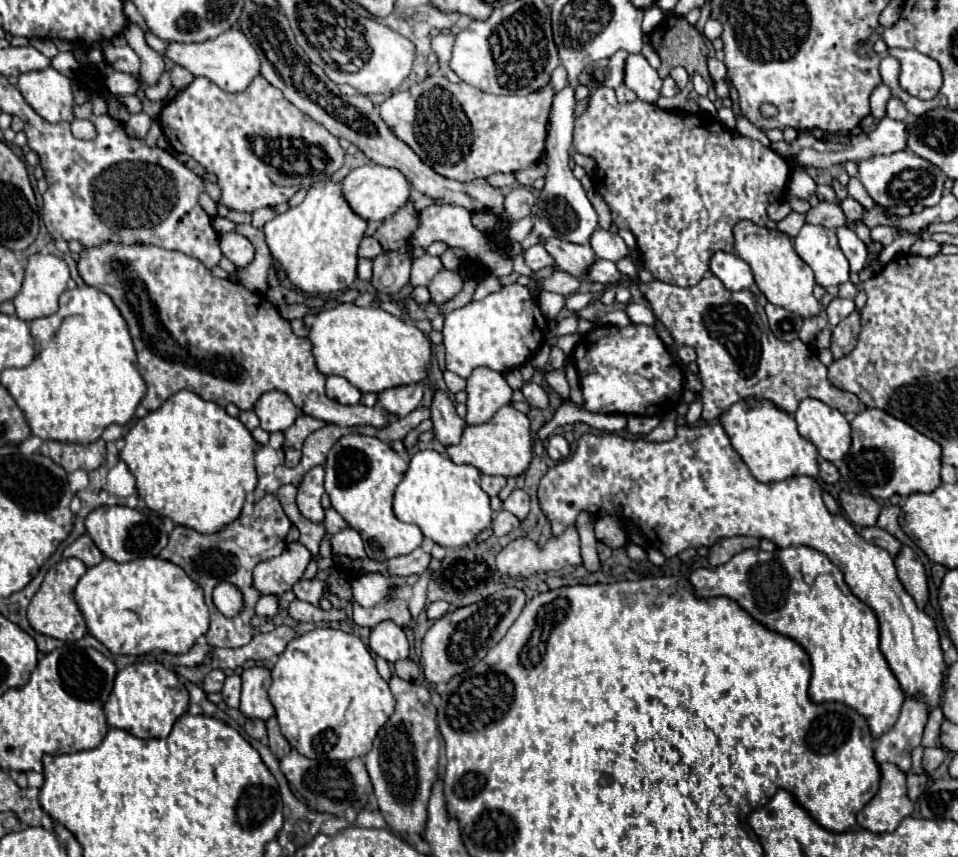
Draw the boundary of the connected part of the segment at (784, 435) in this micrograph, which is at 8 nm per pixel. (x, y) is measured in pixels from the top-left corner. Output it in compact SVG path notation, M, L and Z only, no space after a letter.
M746 400L734 404L728 412L720 416L734 450L750 468L758 482L780 482L790 476L810 476L818 478L818 450L802 438L796 430L796 422L790 414L782 412L764 400Z

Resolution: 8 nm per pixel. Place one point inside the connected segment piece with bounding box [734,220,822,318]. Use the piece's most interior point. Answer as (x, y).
(783, 277)

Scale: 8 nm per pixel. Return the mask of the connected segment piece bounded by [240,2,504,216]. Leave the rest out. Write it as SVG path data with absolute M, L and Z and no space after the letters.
M248 2L242 10L242 16L240 16L240 30L254 44L254 48L262 60L262 76L272 86L282 90L282 94L296 108L300 108L312 120L320 122L336 138L346 138L348 142L356 144L372 162L386 166L386 168L400 170L408 178L408 182L412 184L414 190L436 198L438 204L458 204L470 212L478 210L478 208L486 208L494 216L502 214L504 196L500 190L492 188L484 178L464 184L464 182L456 182L456 180L436 174L430 166L426 166L416 156L416 152L406 142L402 142L400 138L396 138L396 134L392 134L392 130L380 118L378 110L374 108L374 104L370 102L368 96L344 96L340 92L338 84L334 84L324 74L324 70L320 70L320 66L312 64L310 58L304 54L304 50L300 50L290 26L288 26L288 20L280 12L274 12L266 6L258 6L254 2Z

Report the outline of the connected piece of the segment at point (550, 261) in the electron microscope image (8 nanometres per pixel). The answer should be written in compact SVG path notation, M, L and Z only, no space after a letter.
M532 246L528 252L526 252L526 264L534 270L534 272L538 272L538 270L542 270L542 268L546 268L546 266L552 266L552 268L558 268L556 266L556 260L546 252L546 248L544 246Z

